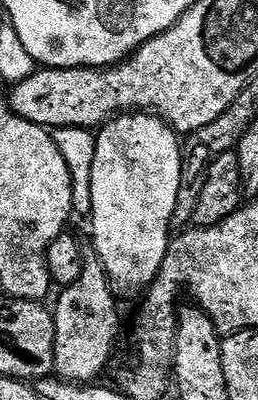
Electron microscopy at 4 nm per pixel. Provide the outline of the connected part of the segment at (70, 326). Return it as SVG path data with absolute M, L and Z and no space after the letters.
M96 258L86 259L83 274L79 274L79 282L75 282L71 286L61 288L59 294L61 297L57 300L57 308L52 309L53 321L55 322L55 362L53 363L53 371L62 380L71 380L74 384L87 384L96 381L97 375L104 370L109 364L109 359L113 356L113 347L117 344L117 327L120 326L121 320L117 317L118 297L113 295L113 285L109 283L109 275L105 273L105 267L101 265L100 260Z

